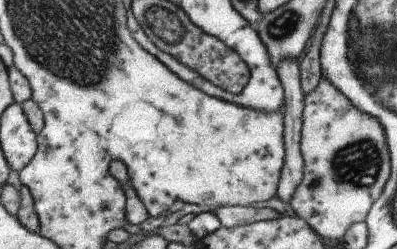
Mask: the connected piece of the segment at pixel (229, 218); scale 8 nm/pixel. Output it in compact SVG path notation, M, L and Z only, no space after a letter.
M253 206L221 207L214 213L222 222L222 226L229 228L255 224L259 221L274 221L283 216L277 210L273 210L273 208L253 208Z

